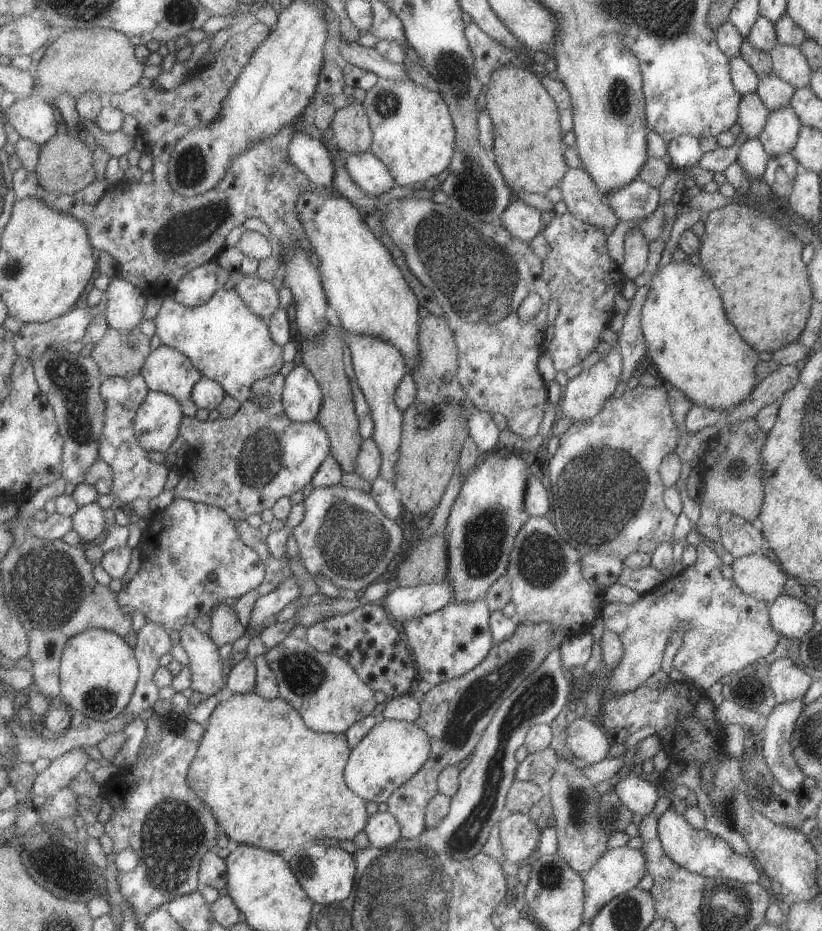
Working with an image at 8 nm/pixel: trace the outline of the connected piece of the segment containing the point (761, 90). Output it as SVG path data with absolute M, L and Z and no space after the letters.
M767 74L767 76L759 78L755 88L755 95L759 96L761 102L771 111L790 105L790 99L795 90L789 82L781 80L774 74Z

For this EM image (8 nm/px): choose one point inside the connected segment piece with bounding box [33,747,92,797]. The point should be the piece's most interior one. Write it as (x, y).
(61, 771)

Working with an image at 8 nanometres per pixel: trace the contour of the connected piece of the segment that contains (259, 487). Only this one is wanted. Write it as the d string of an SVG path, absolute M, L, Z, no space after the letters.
M279 373L255 382L252 397L258 398L267 394L269 404L261 407L257 401L247 400L231 418L225 420L219 418L213 422L201 422L197 418L185 417L181 438L185 438L190 449L179 466L183 470L183 476L174 488L174 496L221 508L237 521L246 520L252 514L261 515L265 510L272 510L280 499L290 497L311 484L327 456L332 454L330 434L318 421L291 421L284 405L285 386L286 377Z

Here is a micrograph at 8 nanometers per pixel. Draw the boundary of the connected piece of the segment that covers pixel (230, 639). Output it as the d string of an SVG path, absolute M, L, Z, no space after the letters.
M232 605L217 606L215 610L209 612L210 618L210 636L219 646L233 644L235 640L245 636L246 628L239 622L237 612Z

